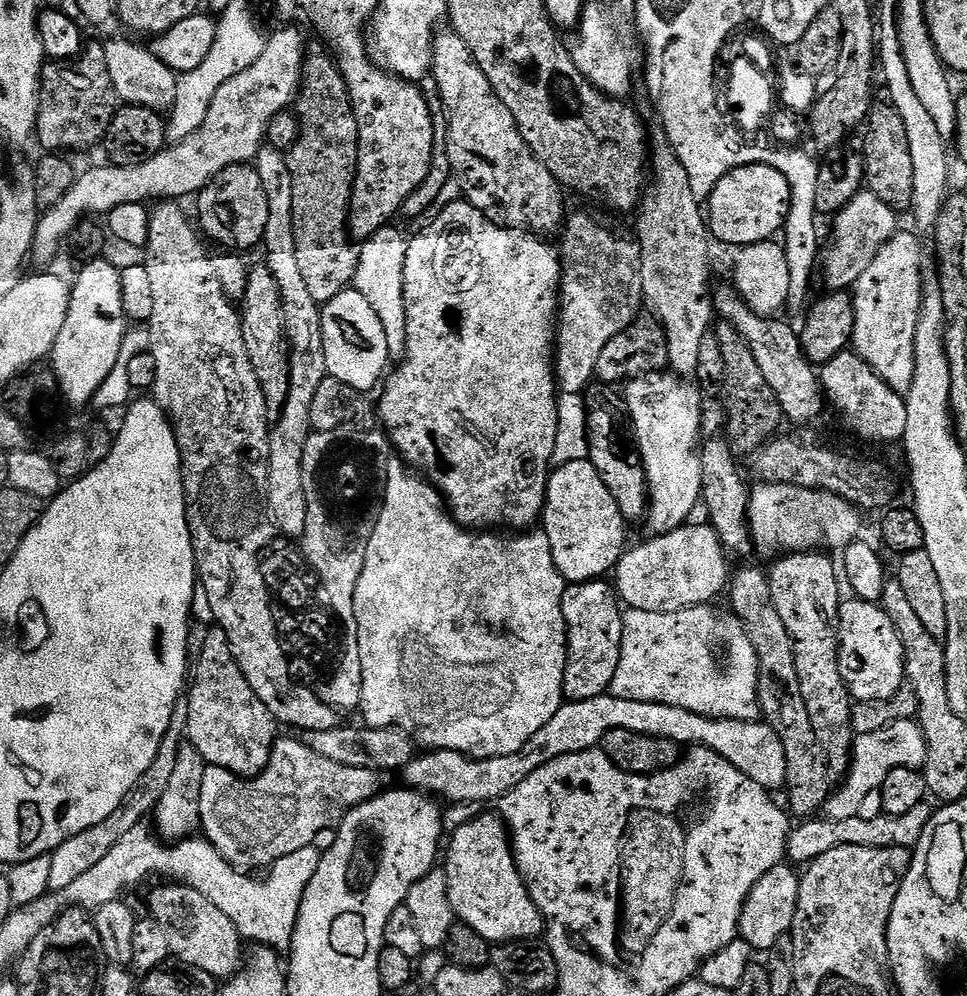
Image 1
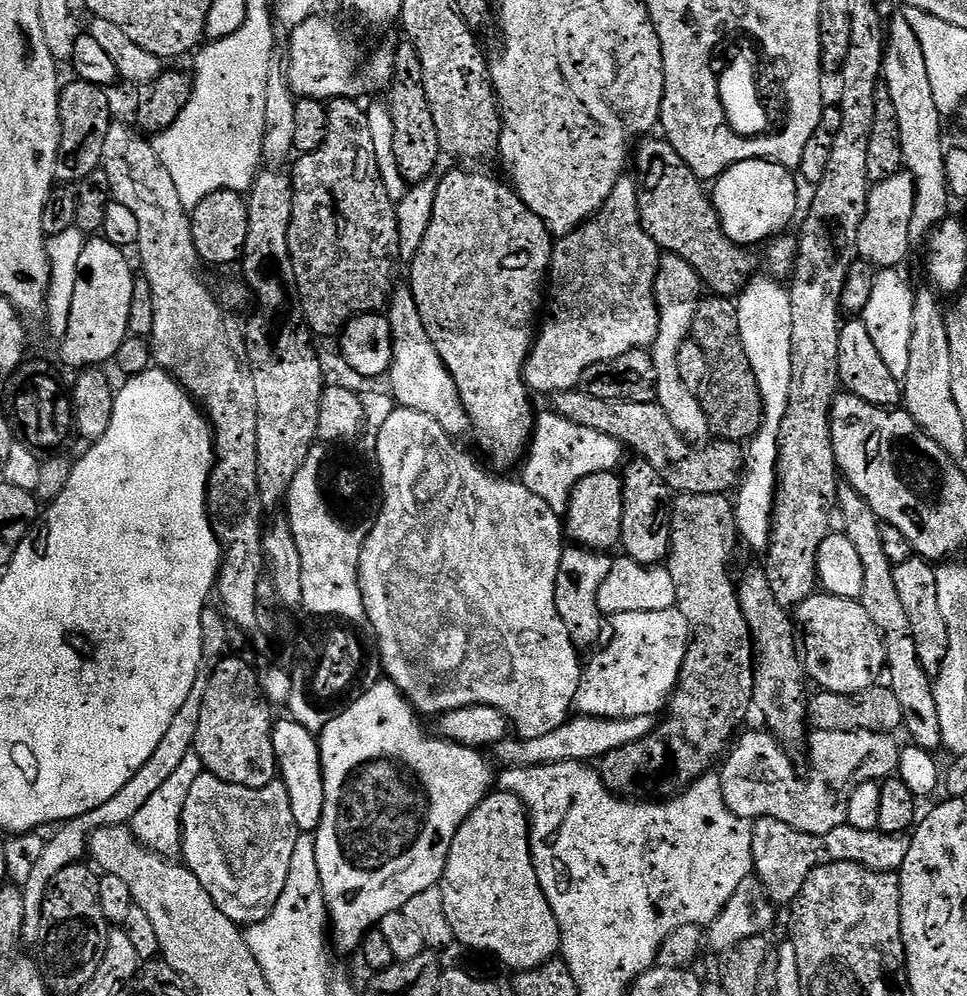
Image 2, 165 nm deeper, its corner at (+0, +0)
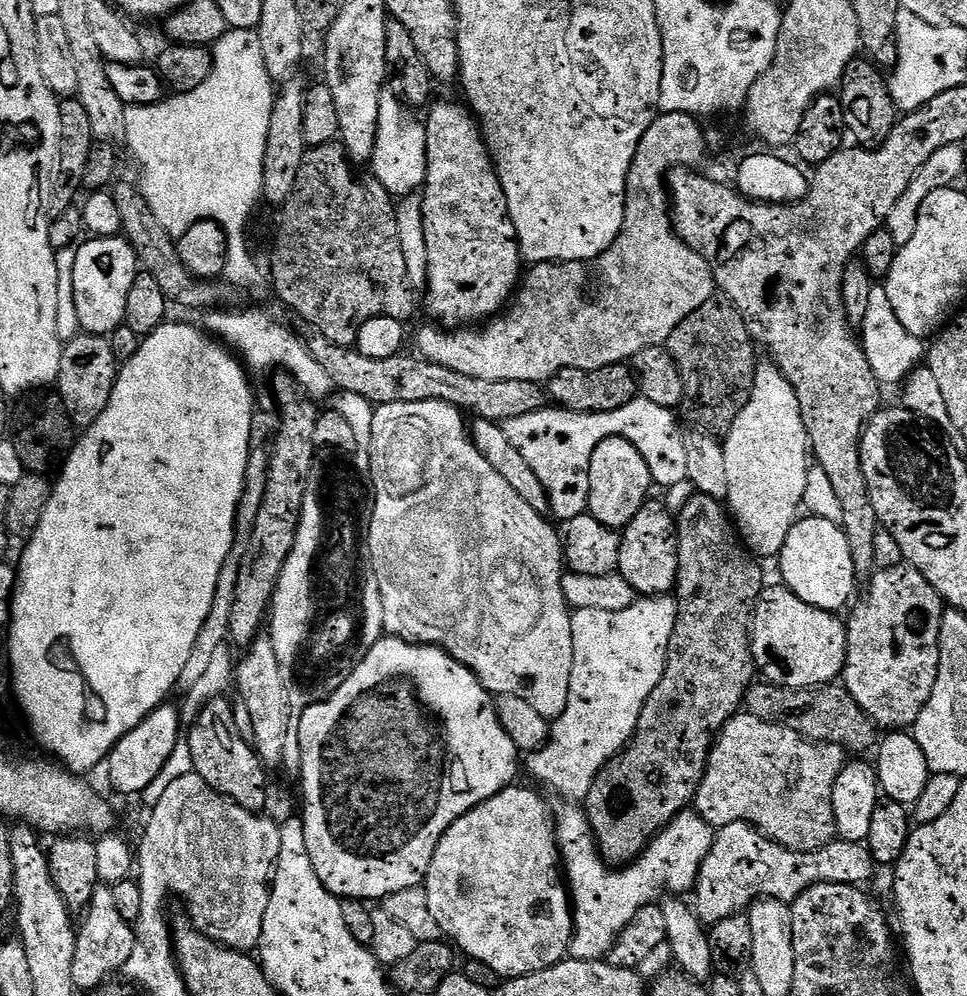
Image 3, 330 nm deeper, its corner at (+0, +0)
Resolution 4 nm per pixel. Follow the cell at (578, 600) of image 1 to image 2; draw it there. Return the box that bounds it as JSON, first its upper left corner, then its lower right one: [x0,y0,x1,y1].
[554,546,613,650]

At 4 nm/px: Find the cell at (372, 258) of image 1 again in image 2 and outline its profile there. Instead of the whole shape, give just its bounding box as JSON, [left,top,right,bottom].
[386,287,472,437]

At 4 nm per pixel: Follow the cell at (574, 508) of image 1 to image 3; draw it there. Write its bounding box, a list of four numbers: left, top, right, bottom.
[587,436,653,530]

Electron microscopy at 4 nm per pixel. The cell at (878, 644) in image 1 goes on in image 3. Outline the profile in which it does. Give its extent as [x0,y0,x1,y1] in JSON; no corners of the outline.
[752,582,848,688]

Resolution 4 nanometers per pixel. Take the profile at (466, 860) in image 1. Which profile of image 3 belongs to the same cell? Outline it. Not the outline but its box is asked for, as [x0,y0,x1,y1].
[424,786,574,979]

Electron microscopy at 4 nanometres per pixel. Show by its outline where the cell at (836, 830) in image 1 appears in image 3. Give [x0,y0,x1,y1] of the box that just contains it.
[694,824,876,926]

